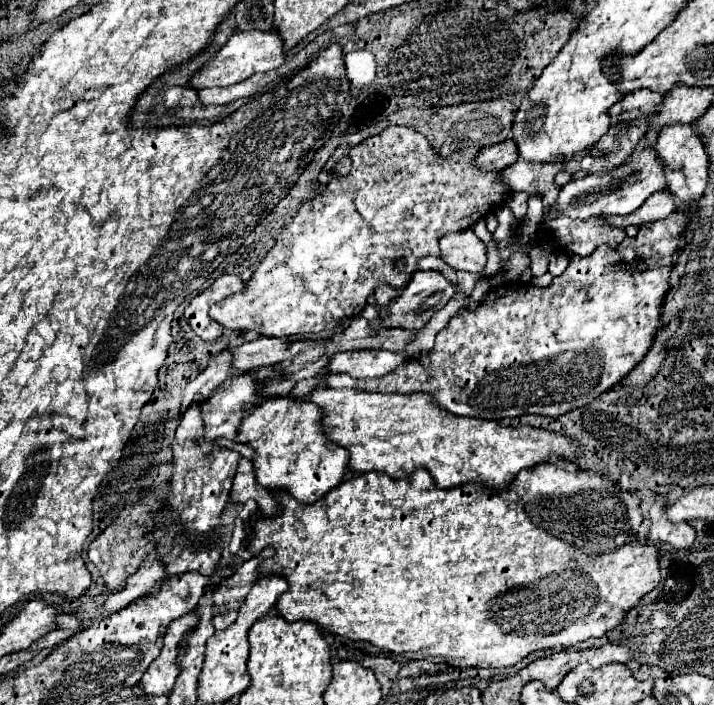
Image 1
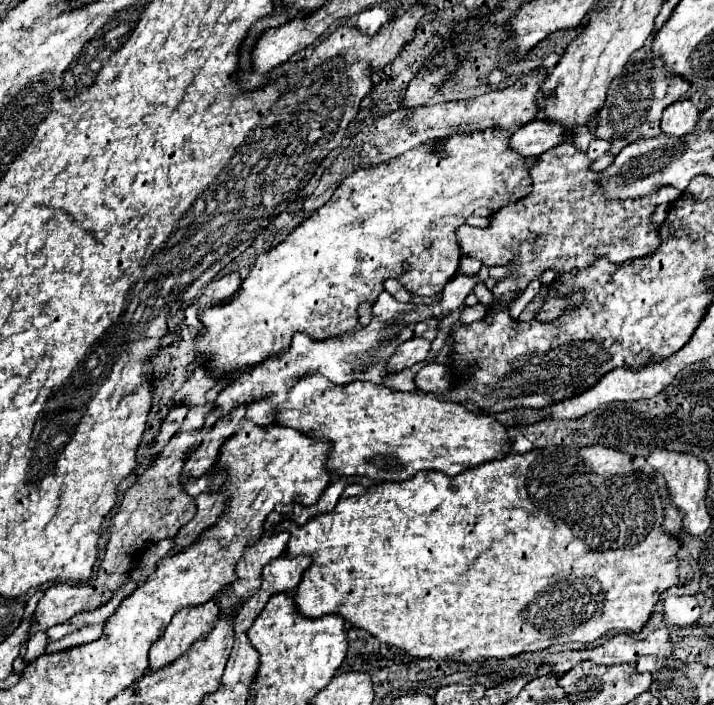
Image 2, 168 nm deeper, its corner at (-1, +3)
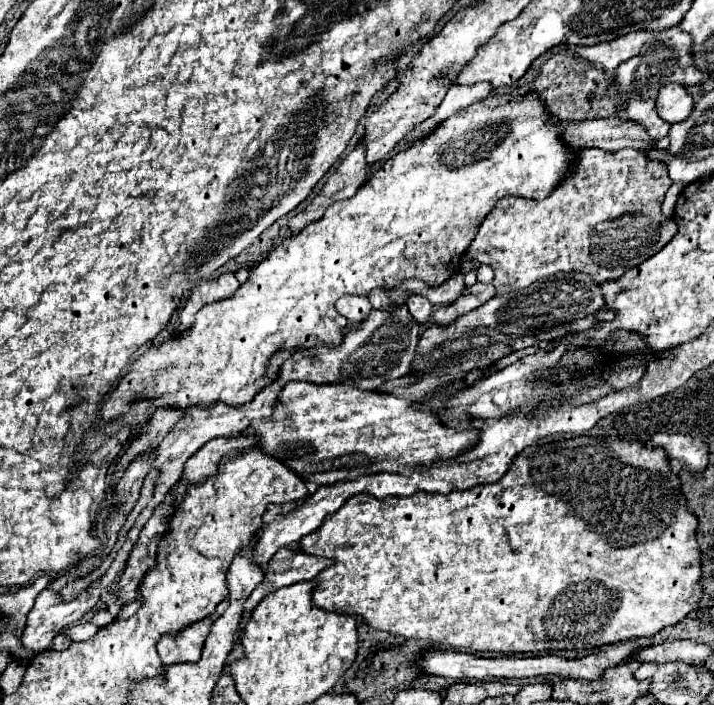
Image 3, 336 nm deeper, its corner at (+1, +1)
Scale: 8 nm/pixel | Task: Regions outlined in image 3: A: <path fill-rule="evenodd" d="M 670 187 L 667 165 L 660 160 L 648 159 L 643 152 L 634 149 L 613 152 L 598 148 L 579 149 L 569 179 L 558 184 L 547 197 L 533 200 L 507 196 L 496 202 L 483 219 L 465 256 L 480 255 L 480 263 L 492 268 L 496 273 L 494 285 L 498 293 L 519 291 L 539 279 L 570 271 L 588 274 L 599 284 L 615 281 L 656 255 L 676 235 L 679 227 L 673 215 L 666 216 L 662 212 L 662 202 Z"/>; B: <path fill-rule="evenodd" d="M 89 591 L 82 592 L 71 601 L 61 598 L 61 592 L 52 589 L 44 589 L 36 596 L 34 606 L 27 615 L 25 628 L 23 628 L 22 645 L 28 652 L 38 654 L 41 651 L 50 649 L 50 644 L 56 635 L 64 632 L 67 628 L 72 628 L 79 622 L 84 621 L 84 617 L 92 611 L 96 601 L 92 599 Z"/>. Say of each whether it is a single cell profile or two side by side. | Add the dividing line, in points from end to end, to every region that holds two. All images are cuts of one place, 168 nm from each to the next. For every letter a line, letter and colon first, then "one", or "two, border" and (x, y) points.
A: one
B: one

